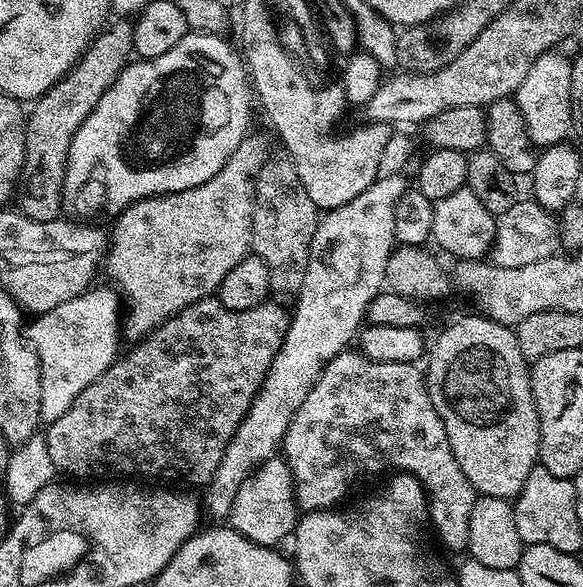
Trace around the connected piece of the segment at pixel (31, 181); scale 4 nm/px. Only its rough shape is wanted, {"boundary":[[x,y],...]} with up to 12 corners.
{"boundary":[[110,24],[26,113],[17,208],[60,219],[73,134],[132,55]]}

